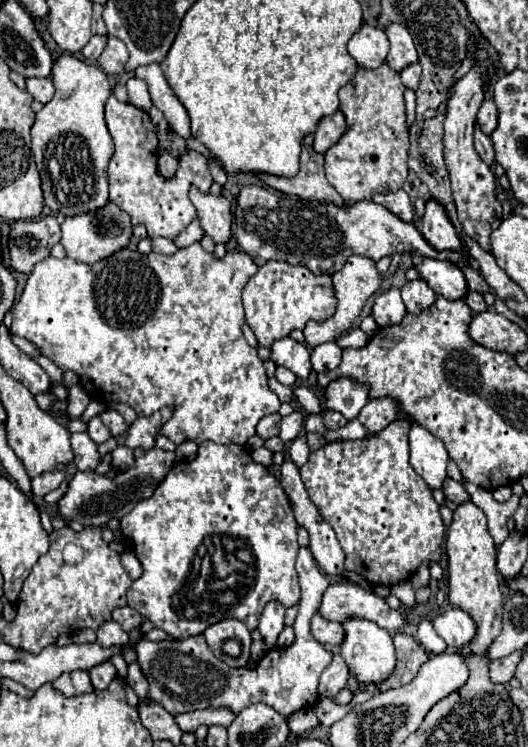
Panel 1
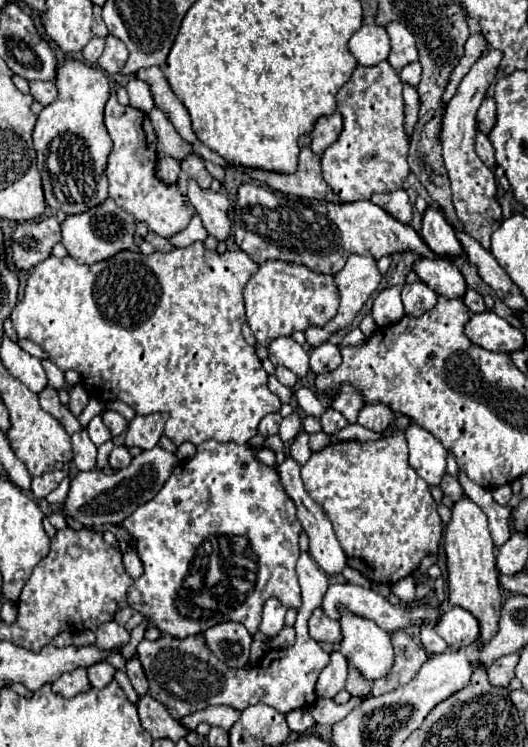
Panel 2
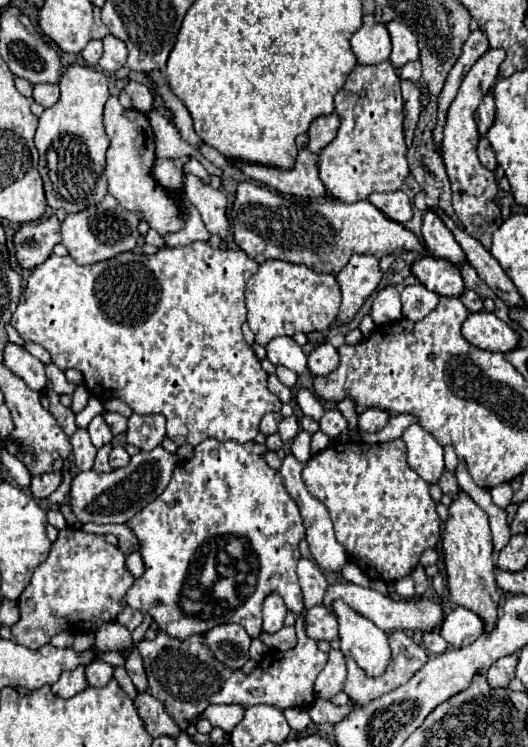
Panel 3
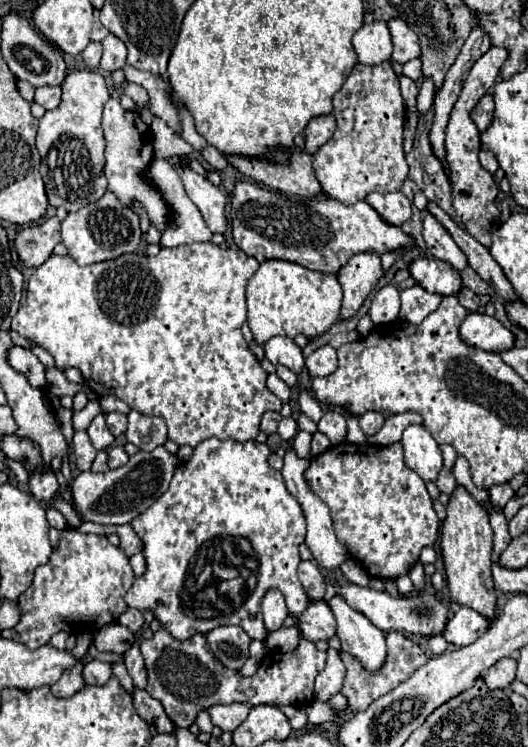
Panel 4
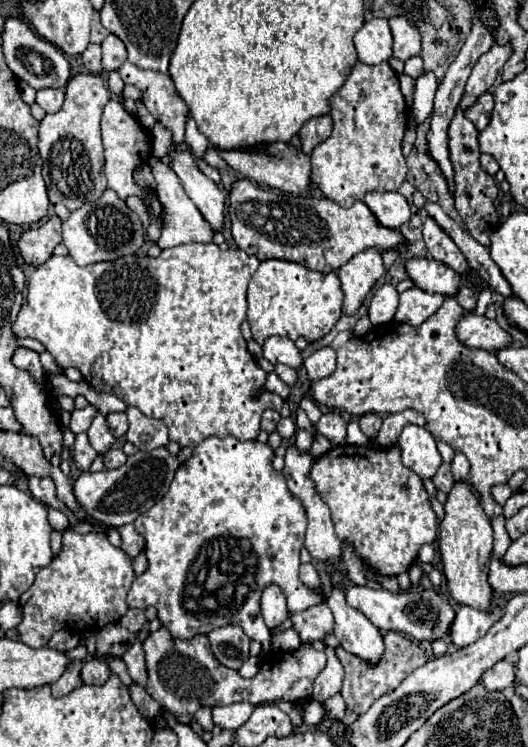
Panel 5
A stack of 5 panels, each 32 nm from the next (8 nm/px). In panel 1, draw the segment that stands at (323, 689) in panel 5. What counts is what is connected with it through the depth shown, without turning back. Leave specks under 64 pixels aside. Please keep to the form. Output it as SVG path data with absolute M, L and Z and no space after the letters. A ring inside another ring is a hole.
M340 654L332 656L332 664L322 672L320 684L318 684L318 694L322 698L334 698L348 680L348 666Z

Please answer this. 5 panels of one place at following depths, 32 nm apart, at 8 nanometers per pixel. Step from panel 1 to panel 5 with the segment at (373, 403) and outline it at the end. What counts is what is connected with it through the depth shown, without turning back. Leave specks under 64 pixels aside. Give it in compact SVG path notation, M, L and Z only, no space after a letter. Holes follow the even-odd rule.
M364 414L364 416L360 418L360 430L362 430L368 438L376 438L380 426L382 426L382 418L376 416L376 414Z

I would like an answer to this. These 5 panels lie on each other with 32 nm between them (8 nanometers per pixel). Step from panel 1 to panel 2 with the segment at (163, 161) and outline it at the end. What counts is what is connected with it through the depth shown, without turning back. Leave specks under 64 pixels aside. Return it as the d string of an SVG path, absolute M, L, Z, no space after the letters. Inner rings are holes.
M170 156L158 160L156 176L160 176L160 180L164 180L164 184L176 184L178 174L180 174L180 162L178 160L174 160Z

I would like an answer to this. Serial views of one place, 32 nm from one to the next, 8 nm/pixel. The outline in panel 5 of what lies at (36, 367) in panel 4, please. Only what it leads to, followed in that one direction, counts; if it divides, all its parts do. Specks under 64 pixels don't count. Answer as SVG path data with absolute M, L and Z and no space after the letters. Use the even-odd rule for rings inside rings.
M18 348L14 358L12 358L12 362L14 362L14 366L28 370L36 380L44 380L44 370L42 370L38 352L28 350L28 348Z

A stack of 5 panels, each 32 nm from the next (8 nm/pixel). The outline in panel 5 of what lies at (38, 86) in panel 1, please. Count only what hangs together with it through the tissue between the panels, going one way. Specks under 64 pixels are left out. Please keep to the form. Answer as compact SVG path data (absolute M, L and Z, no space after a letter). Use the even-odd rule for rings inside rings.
M56 88L56 90L38 90L38 96L36 96L36 102L46 110L46 112L58 112L64 104L64 90L62 88Z

